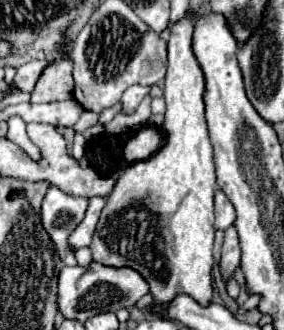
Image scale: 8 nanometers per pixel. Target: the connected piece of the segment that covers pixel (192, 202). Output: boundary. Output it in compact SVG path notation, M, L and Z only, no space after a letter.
M195 16L183 18L181 22L169 26L169 68L165 76L165 120L161 124L161 132L165 136L165 144L147 160L135 162L125 168L113 192L107 196L107 204L101 212L97 230L93 234L91 252L93 260L103 266L113 268L133 268L137 270L145 282L149 284L149 294L153 296L151 314L159 314L161 306L171 302L177 294L187 294L201 306L209 306L213 298L213 192L215 192L215 166L213 166L213 148L207 134L205 124L205 76L197 66L191 38L193 38L193 22Z

